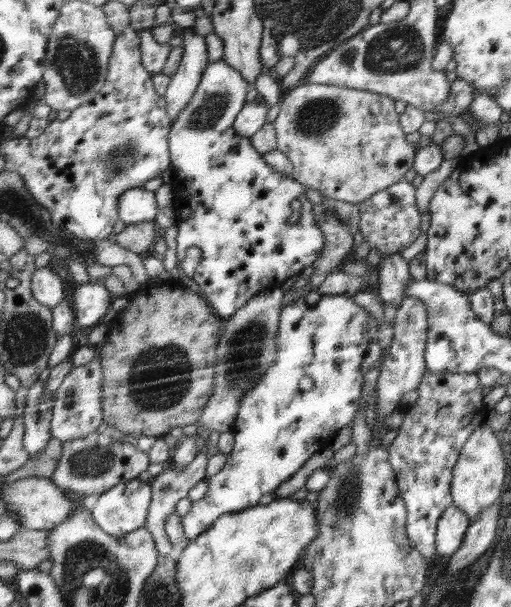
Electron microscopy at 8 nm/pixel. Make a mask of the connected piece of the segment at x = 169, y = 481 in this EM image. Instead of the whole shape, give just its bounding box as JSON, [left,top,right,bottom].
[146,454,209,556]

